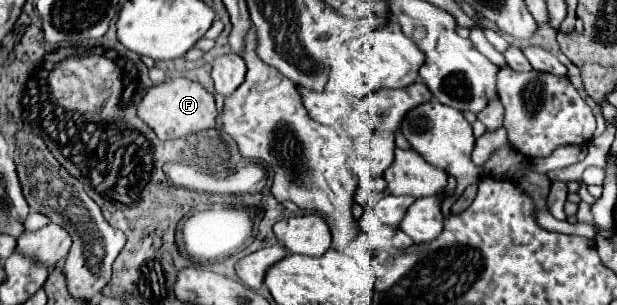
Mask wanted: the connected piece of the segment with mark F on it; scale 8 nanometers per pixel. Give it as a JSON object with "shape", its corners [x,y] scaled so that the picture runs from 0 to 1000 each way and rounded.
{"shape":[[[298,252],[285,259],[269,259],[256,279],[246,279],[240,305],[230,318],[224,344],[224,384],[263,456],[285,456],[308,443],[314,430],[331,430],[350,410],[350,344],[347,344],[347,311],[337,305],[324,272],[314,272]]]}

